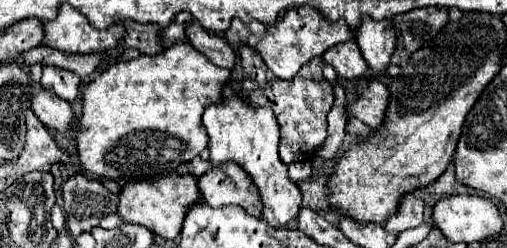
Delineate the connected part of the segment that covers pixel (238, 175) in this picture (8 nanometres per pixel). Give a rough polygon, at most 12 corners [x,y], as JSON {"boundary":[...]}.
{"boundary":[[235,162],[199,178],[201,200],[261,216],[259,194]]}

